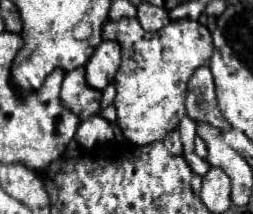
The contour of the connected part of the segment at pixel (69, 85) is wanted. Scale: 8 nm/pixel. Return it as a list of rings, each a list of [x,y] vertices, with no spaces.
[[[73,69],[65,75],[61,85],[61,101],[69,107],[79,119],[89,119],[99,113],[101,91],[93,89],[85,81],[85,69]]]

